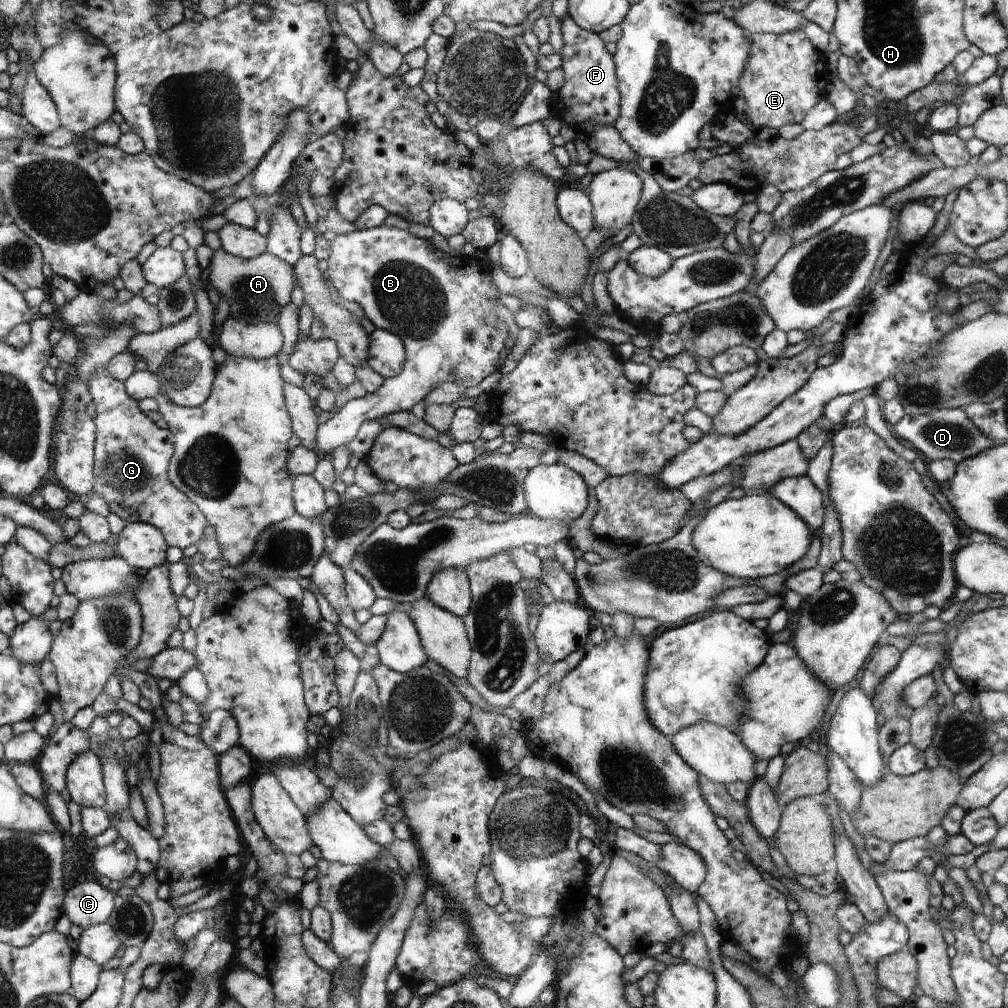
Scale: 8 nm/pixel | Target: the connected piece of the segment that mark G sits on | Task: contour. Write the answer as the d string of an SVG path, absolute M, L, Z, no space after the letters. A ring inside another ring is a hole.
M107 366L96 369L90 380L87 382L89 391L96 405L96 438L94 447L94 478L93 492L97 496L104 498L110 512L115 512L121 519L128 523L146 523L154 525L164 534L165 540L171 547L178 547L180 550L197 545L204 538L204 528L206 528L207 518L205 513L198 508L194 501L180 492L170 482L168 470L172 462L174 445L174 435L171 430L158 428L148 416L144 416L138 408L138 402L126 392L125 384L114 378Z

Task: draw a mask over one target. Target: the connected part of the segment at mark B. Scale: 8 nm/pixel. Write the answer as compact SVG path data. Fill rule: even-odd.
M380 225L377 227L372 227L369 229L364 229L362 231L346 231L341 235L336 235L334 240L330 242L331 253L327 260L329 269L327 273L329 274L329 279L332 282L332 286L336 288L336 292L345 301L355 302L364 311L365 317L374 324L377 329L384 329L385 331L390 331L399 337L405 345L405 352L408 354L408 358L405 360L404 370L397 374L395 377L385 379L382 386L377 392L368 393L365 397L351 399L342 408L334 411L334 416L327 421L324 421L316 431L314 450L316 454L320 457L330 456L332 450L337 449L341 445L347 445L352 442L353 438L360 430L361 424L365 422L366 419L381 419L388 414L398 411L411 411L412 407L424 400L425 396L429 394L430 391L434 390L440 383L453 382L457 385L461 385L464 389L469 386L476 386L484 382L486 378L494 373L494 370L498 370L498 360L500 360L500 352L503 352L504 342L506 342L506 336L508 336L508 330L504 324L496 324L496 302L498 302L498 288L494 286L492 281L492 275L490 269L476 269L472 268L467 270L466 258L454 256L452 252L445 253L442 250L434 247L431 239L423 239L418 236L413 235L406 229L399 229L397 227L389 227L387 225Z

